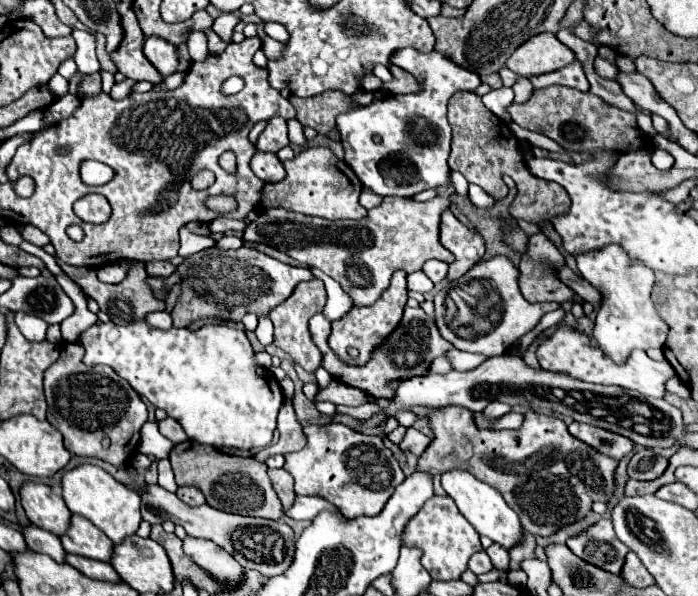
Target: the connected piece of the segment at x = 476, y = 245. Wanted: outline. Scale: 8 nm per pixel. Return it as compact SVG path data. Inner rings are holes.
M451 210L441 214L439 242L455 256L455 262L449 266L449 280L461 278L485 254L485 242L479 232L461 224Z

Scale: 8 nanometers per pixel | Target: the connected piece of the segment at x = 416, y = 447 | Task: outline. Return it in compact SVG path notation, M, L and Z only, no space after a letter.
M407 428L403 440L399 442L399 448L401 448L403 452L411 452L411 454L419 456L419 454L423 452L423 448L427 448L429 440L431 440L431 438L425 436L425 434L421 434L419 430L415 430L415 428Z

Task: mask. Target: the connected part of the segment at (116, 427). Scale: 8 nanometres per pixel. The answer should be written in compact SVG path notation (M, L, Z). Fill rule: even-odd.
M65 342L61 346L61 354L57 358L57 362L53 362L45 374L43 374L43 386L45 386L45 396L47 396L47 404L49 410L53 414L55 420L49 420L61 434L65 440L65 448L75 454L75 456L95 456L101 460L111 462L113 466L127 466L131 456L137 450L139 444L139 432L141 426L147 422L147 406L141 400L141 396L137 396L137 392L133 392L133 388L129 388L129 384L125 384L125 380L121 380L113 368L109 366L85 366L81 364L83 358L83 348L77 342Z

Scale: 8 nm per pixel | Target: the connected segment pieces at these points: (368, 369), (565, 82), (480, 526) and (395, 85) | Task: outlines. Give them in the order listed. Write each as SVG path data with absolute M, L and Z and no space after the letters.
M405 306L405 312L403 312L403 318L399 322L399 326L371 352L371 358L367 360L367 364L363 366L351 366L351 364L345 364L331 348L327 339L331 333L331 322L323 316L323 314L315 314L311 320L309 320L309 332L311 332L311 338L315 342L315 346L319 348L321 352L321 366L339 382L347 384L347 386L353 386L353 388L359 388L359 390L365 390L369 392L371 396L375 398L393 398L395 396L395 390L389 386L391 382L401 382L401 380L409 380L413 376L425 376L431 362L445 354L449 348L453 348L447 340L441 338L435 322L421 310L421 308L409 308Z
M571 62L555 72L549 72L549 74L539 74L539 76L533 76L531 78L533 86L535 88L547 88L547 86L567 86L567 88L575 88L575 90L581 90L581 92L587 92L589 90L589 82L585 76L581 64L577 62Z
M449 470L441 474L441 486L447 492L447 496L451 496L459 508L459 512L473 524L473 528L483 534L489 536L493 542L501 544L503 548L511 548L521 540L523 534L523 526L519 522L519 518L515 516L515 512L507 506L507 502L503 500L501 492L481 480L477 480L473 474L465 472L465 470Z
M389 66L389 72L393 74L391 82L385 82L379 92L391 92L391 94L409 94L417 90L417 80L409 76L409 72L401 72L397 66Z

